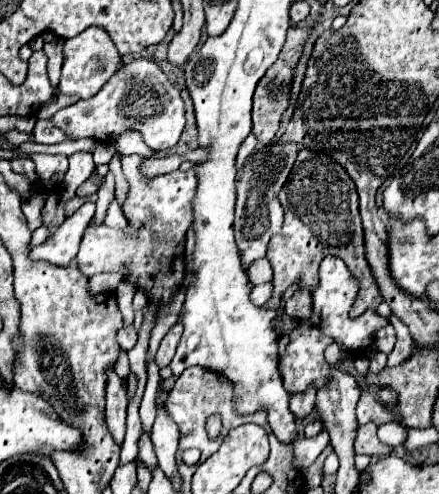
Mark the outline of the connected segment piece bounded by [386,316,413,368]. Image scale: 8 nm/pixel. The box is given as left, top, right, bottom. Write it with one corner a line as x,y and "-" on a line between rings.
395,316
391,318
391,324
397,332
397,344
395,344
393,352
389,354
389,362
387,362
386,368
405,362
405,358
409,358
409,354
413,354
413,340
409,334
409,328
401,320
397,320

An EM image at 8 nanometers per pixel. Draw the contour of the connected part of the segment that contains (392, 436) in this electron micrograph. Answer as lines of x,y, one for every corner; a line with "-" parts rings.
387,422
387,424
381,424
377,428
377,436
383,444
393,448
393,446
399,446
405,440
405,430
399,428
395,422

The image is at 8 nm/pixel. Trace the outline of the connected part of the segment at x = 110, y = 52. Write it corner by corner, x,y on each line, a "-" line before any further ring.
89,26
89,30
83,30
81,34
67,38
63,44
63,56
65,62
57,90
67,96
91,98
123,66
123,56
119,54
117,46
113,46
113,40
109,38
107,30
101,30
99,26

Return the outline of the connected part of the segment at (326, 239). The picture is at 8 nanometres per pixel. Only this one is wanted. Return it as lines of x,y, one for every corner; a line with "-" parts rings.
303,148
295,160
295,166
285,186
279,192
279,200
285,210
285,222
281,232
275,234
269,242
267,260
273,266
273,294
267,304
263,304
263,308
277,310
281,306
283,290
293,284
297,284
299,288
309,288
313,292
319,282
321,260
333,254
347,262
347,268
359,282
359,294
351,306
349,318
357,318
369,308
377,310
383,298
365,260
357,190
349,174
327,154

